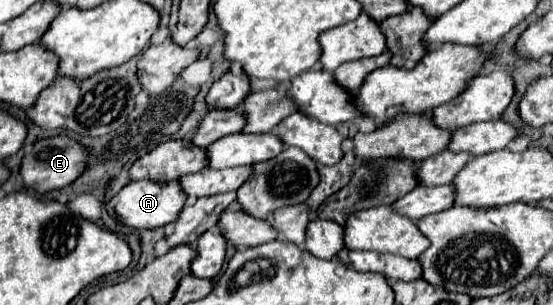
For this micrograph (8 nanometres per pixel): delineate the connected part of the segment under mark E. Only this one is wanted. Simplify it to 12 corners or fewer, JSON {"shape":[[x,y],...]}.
{"shape":[[67,135],[35,141],[21,161],[35,193],[71,185],[87,151]]}

